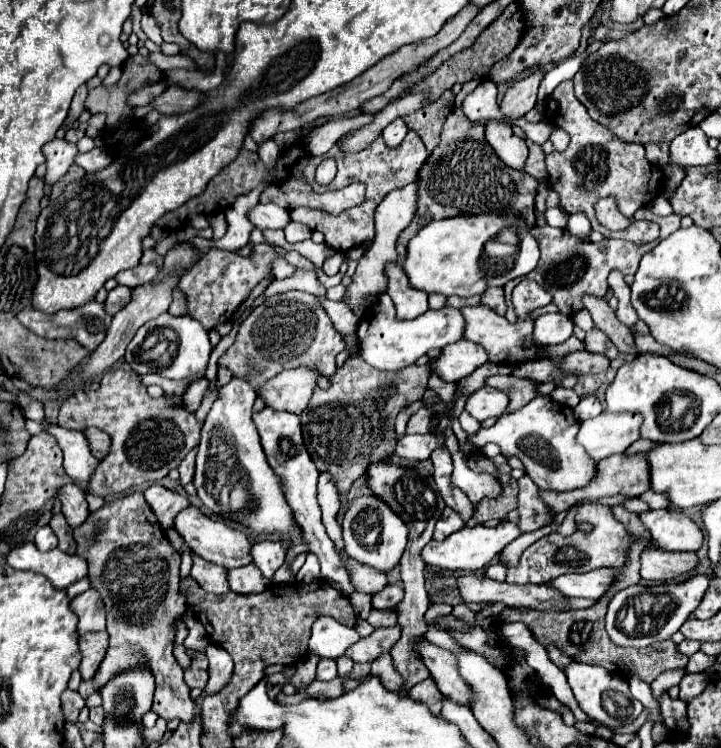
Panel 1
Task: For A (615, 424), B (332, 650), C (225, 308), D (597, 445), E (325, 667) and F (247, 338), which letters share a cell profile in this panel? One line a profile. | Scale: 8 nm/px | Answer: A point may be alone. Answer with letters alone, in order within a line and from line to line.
A D
B
C
E
F

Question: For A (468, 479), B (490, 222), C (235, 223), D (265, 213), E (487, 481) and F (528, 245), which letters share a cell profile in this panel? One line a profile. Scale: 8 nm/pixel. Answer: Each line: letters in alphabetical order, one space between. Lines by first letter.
A E
B F
C
D

